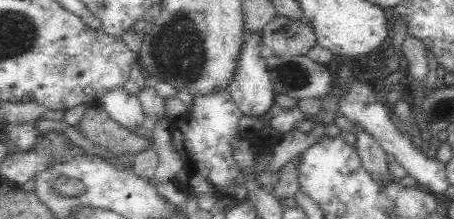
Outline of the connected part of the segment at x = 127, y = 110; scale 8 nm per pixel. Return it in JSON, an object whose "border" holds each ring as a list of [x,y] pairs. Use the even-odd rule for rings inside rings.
{"border":[[[123,87],[111,89],[99,102],[102,109],[122,127],[135,132],[137,127],[147,125],[141,102]]]}

